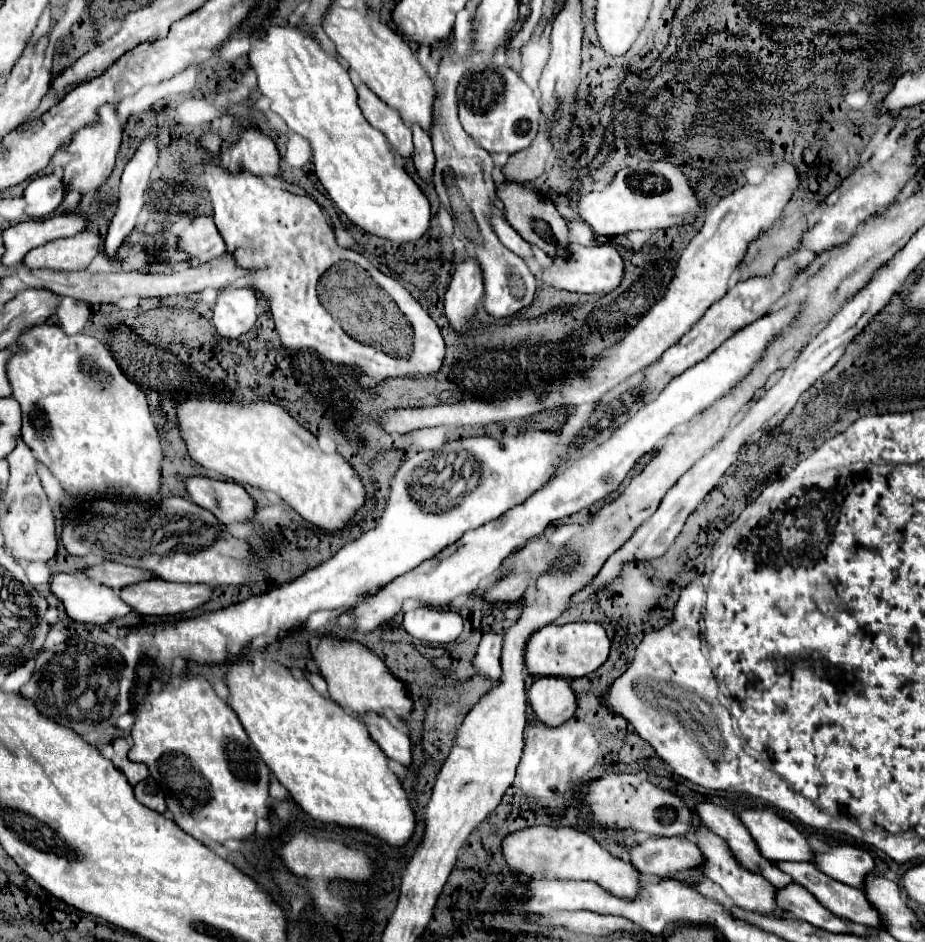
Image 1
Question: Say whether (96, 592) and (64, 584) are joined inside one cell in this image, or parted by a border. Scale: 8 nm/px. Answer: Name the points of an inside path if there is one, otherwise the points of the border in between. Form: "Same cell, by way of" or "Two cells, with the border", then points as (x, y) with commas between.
Same cell, by way of (78, 599)

